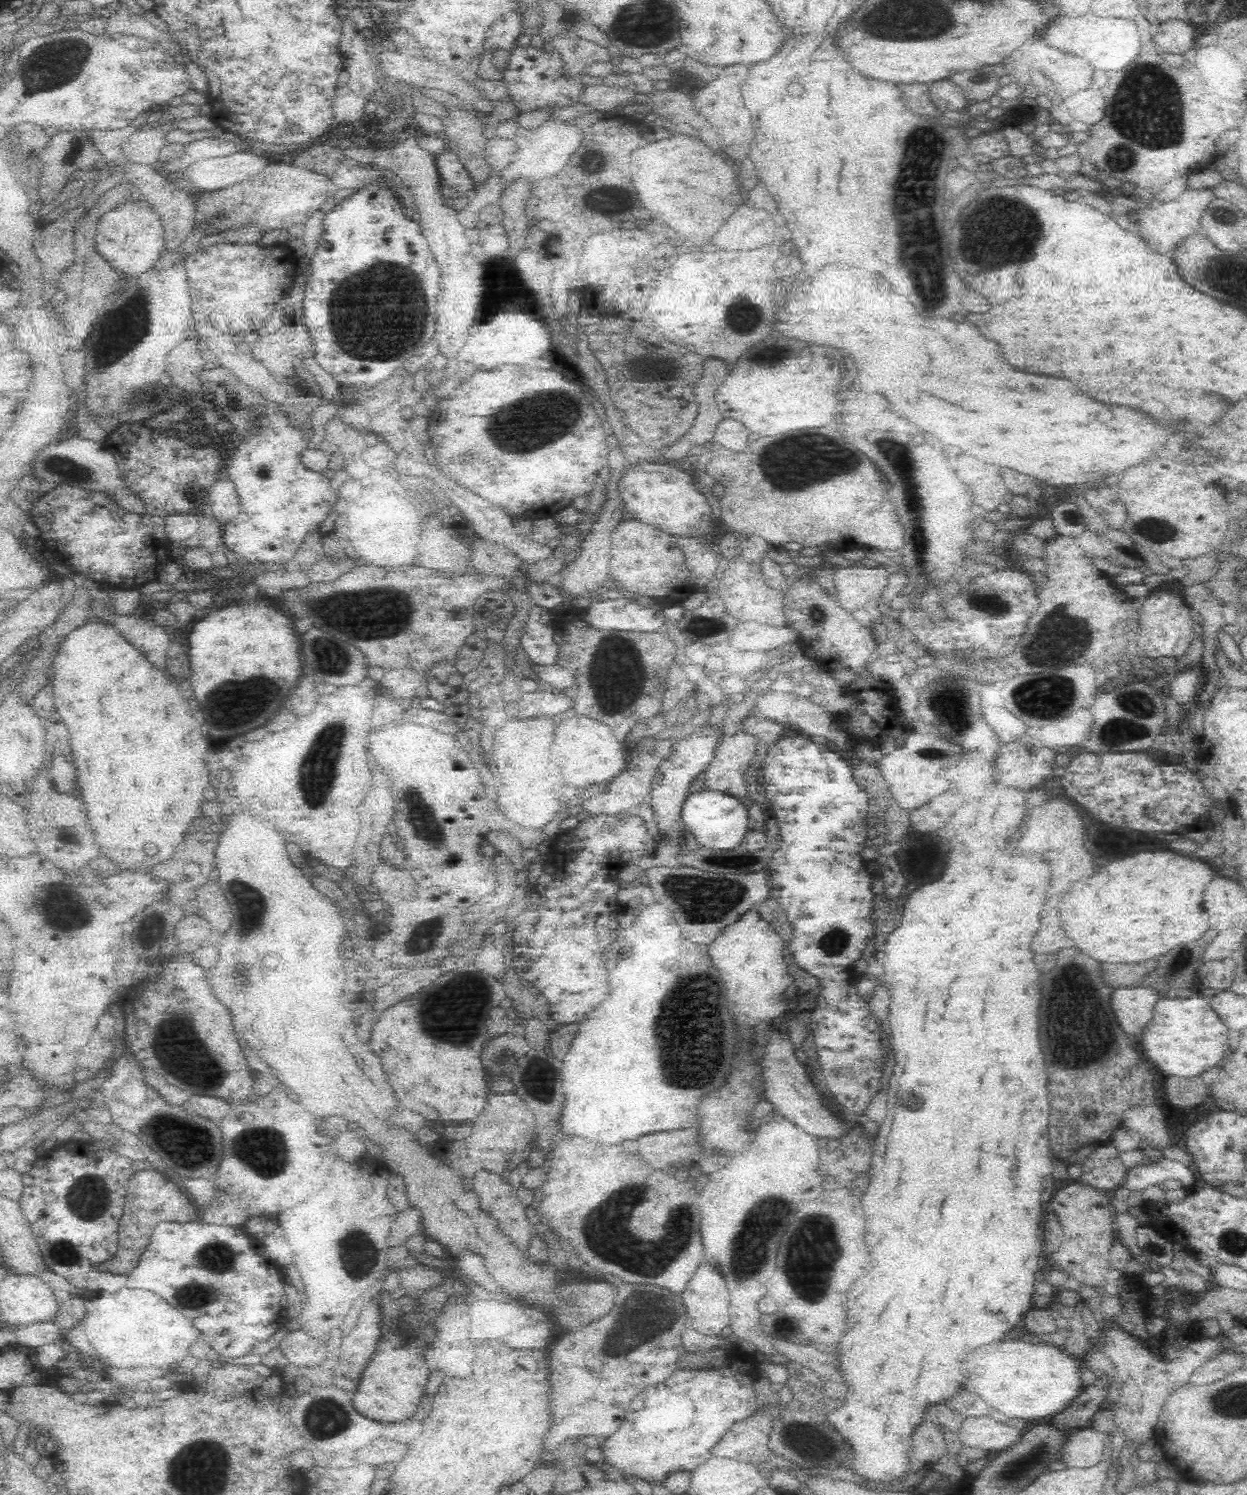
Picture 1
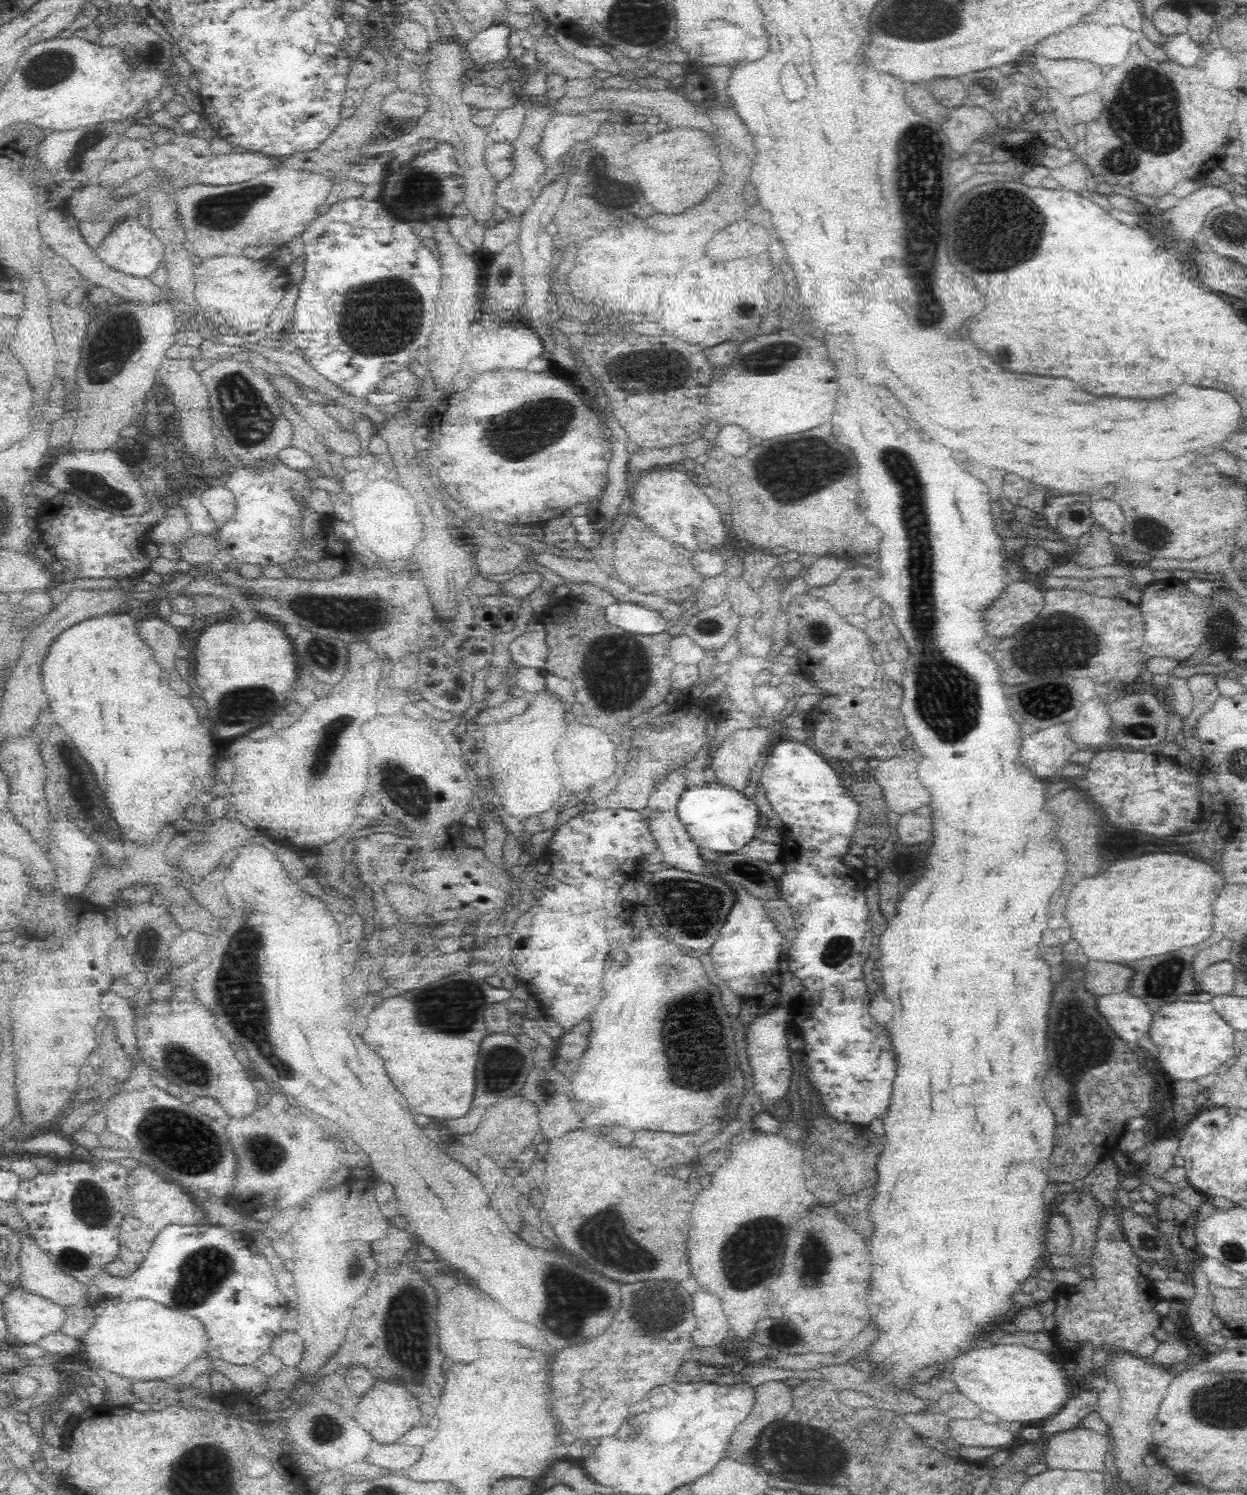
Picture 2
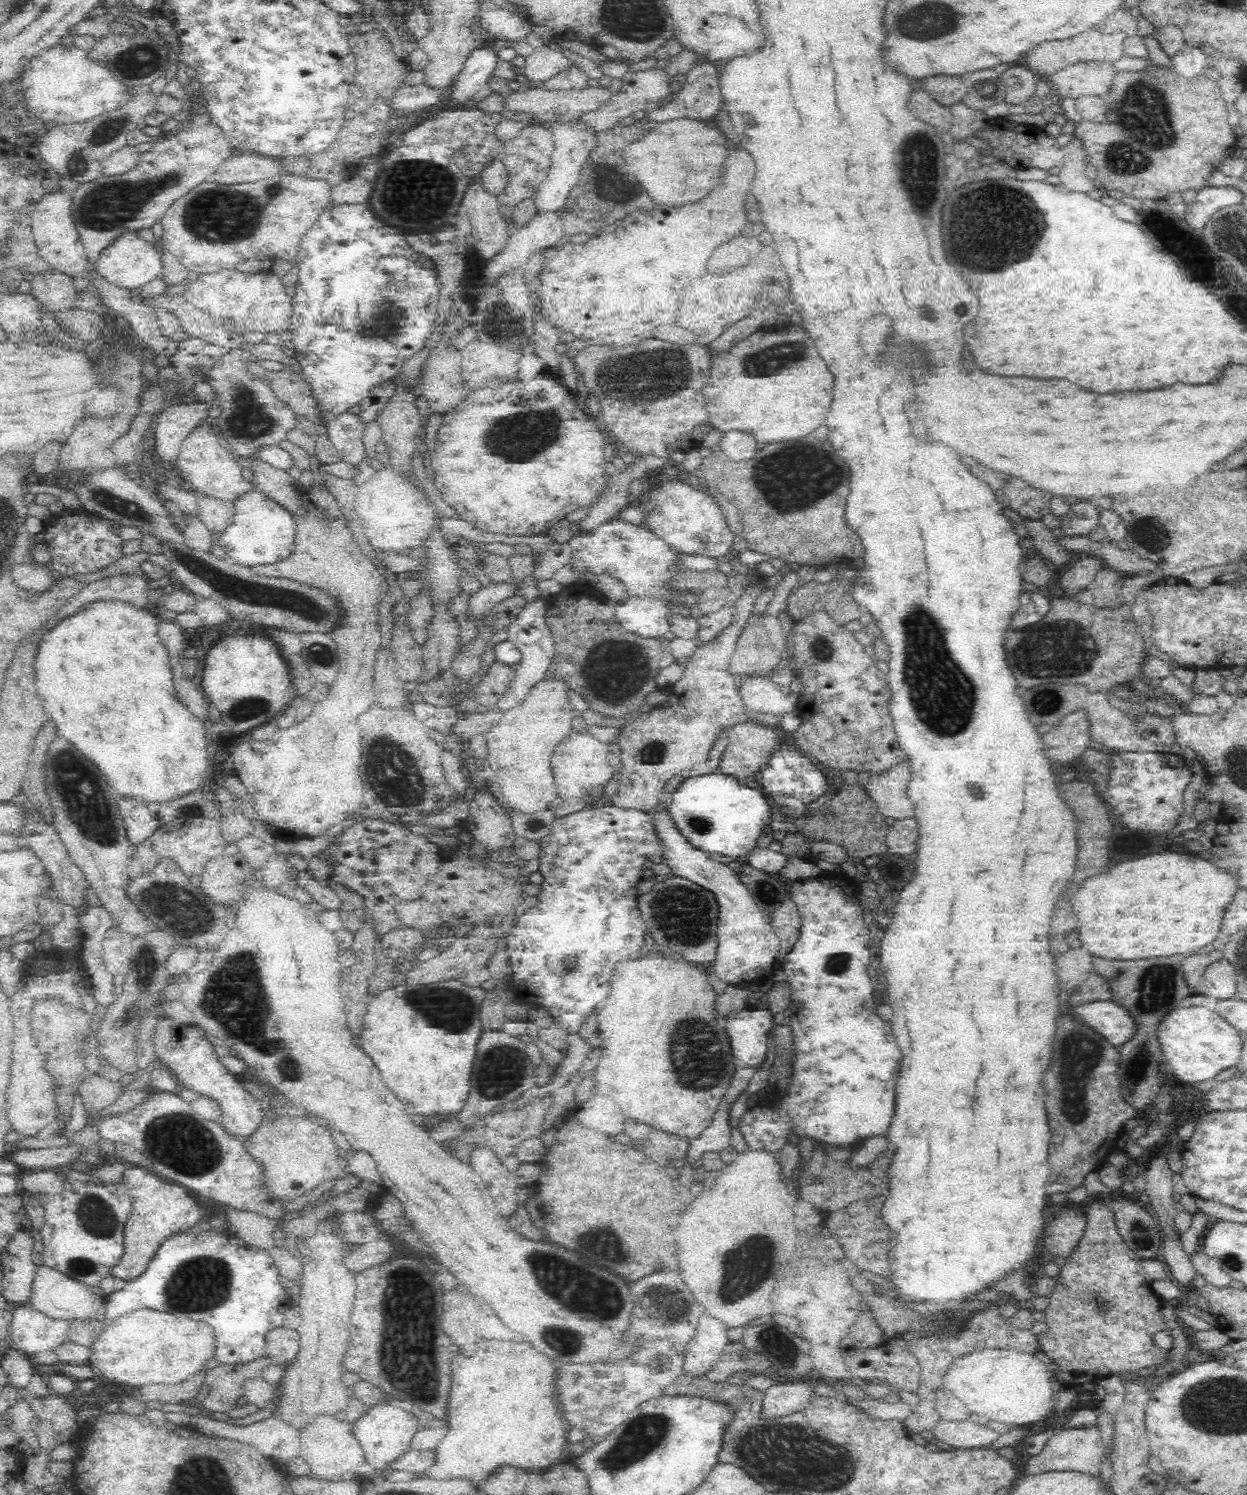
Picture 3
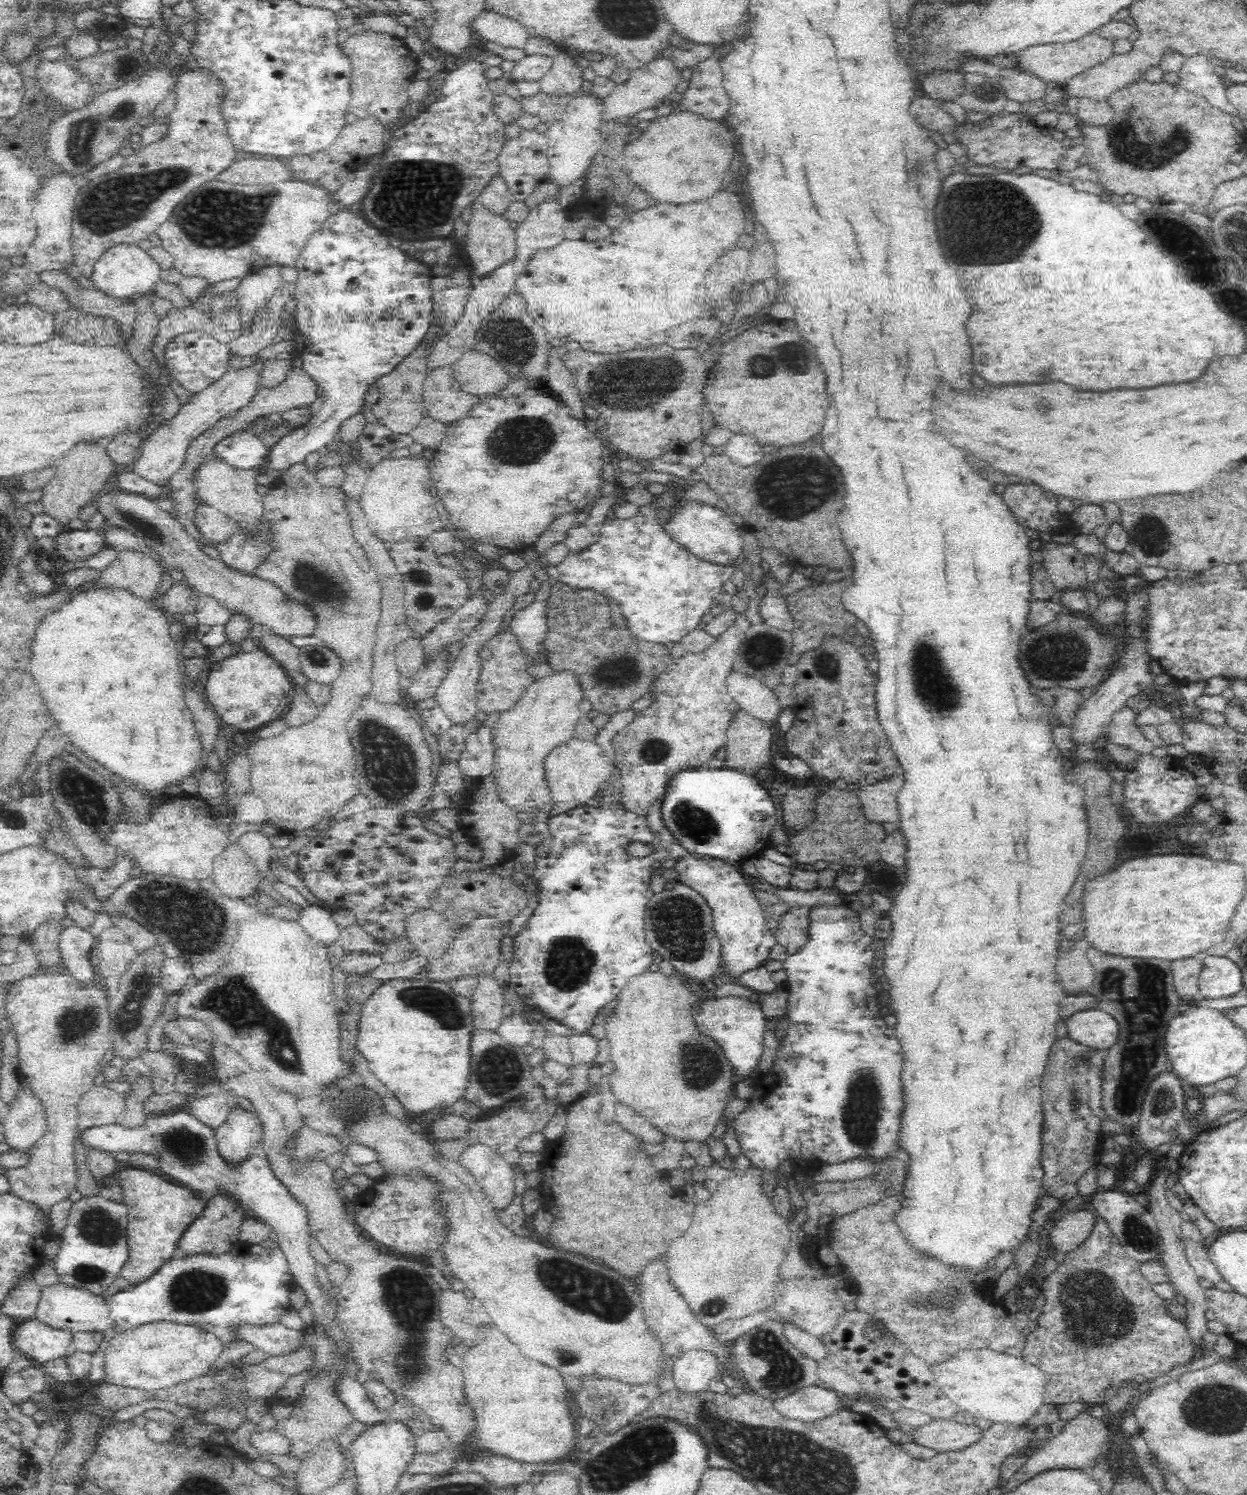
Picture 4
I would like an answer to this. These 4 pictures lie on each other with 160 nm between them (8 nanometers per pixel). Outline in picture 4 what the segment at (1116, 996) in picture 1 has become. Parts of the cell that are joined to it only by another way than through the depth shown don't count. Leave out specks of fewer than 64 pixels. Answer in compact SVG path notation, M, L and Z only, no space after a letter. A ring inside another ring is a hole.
M1099 1006L1072 1013L1066 1022L1068 1037L1104 1052L1116 1044L1120 1036L1120 1023L1116 1017Z

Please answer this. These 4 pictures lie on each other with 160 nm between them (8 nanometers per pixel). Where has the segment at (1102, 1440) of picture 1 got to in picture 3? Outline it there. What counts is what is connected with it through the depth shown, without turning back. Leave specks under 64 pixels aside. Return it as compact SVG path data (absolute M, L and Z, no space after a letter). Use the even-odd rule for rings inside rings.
M1097 1426L1090 1428L1058 1428L1042 1448L1042 1452L1030 1457L1026 1462L1024 1471L1021 1473L1022 1476L1052 1471L1083 1472L1095 1477L1100 1474L1100 1462L1104 1458L1104 1446Z

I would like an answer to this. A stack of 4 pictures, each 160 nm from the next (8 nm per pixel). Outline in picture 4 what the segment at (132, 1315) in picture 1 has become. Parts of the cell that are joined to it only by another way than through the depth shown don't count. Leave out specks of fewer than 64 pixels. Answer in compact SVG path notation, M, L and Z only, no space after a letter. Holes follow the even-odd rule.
M158 1320L134 1326L108 1342L108 1348L104 1350L103 1383L143 1391L168 1389L208 1373L218 1364L223 1348L214 1334L191 1325Z

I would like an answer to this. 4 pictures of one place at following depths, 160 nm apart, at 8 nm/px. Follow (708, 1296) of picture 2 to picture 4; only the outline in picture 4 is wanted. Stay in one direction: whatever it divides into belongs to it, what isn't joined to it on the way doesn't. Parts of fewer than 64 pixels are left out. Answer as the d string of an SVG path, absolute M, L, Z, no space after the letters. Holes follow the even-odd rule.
M709 1350L684 1352L673 1362L673 1380L676 1387L690 1394L706 1390L720 1368L718 1355Z

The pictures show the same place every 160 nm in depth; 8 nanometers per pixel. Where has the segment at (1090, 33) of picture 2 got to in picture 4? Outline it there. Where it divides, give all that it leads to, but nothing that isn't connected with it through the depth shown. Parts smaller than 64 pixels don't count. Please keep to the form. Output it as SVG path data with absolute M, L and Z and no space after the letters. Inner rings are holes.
M1088 34L1084 38L1065 43L1039 44L1034 48L1026 48L1020 52L1017 63L1022 71L1032 73L1046 84L1062 86L1075 74L1085 71L1088 67L1103 63L1114 55L1114 40L1100 38L1097 34Z

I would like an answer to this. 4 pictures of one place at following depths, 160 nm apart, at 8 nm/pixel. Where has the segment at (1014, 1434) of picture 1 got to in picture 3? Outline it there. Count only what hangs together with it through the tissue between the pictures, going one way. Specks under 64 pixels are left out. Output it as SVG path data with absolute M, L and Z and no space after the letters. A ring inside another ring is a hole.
M969 1418L963 1421L941 1419L932 1432L938 1440L954 1449L976 1449L992 1445L1000 1434L996 1430L978 1425Z

